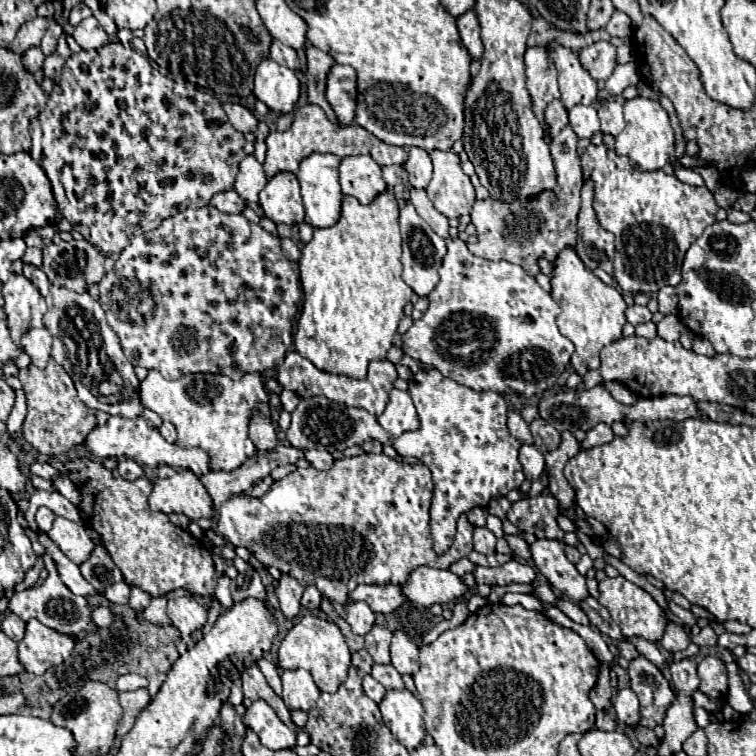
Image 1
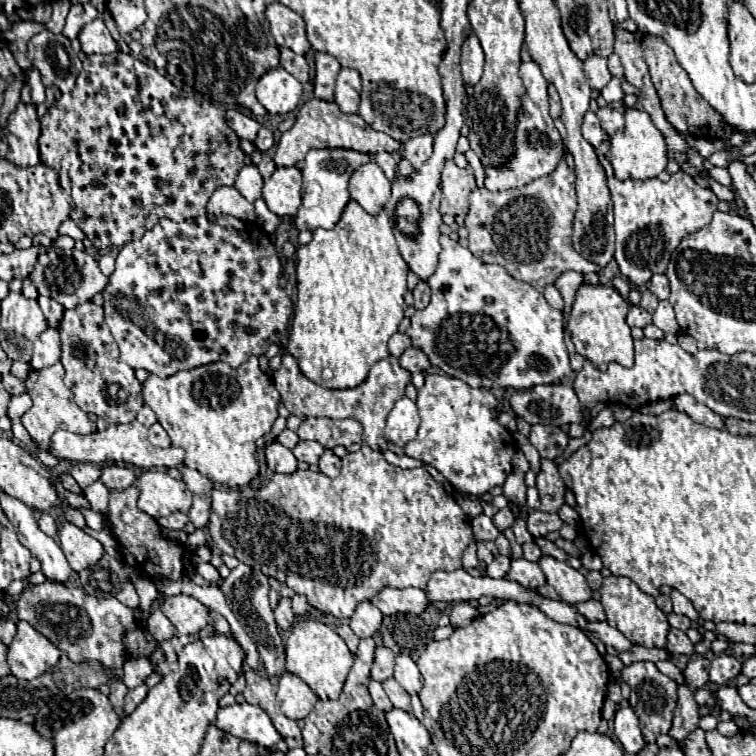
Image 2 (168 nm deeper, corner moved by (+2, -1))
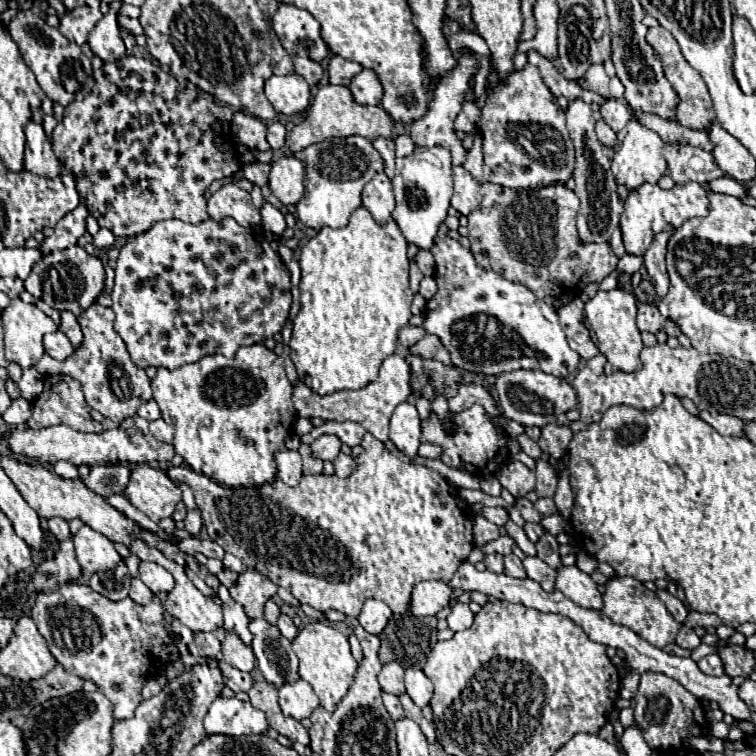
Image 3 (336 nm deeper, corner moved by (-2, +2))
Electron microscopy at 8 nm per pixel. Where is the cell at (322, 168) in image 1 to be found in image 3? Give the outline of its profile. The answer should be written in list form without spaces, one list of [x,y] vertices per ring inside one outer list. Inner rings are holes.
[[[362,136],[328,138],[320,144],[312,144],[302,152],[306,162],[306,194],[296,206],[300,222],[308,228],[320,230],[324,226],[342,228],[348,224],[350,214],[362,206],[360,192],[376,172],[382,170],[382,158],[374,150],[372,142]]]

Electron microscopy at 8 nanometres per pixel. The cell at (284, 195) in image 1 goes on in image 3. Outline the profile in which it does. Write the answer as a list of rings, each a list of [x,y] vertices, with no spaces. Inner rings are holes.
[[[282,156],[272,164],[270,190],[284,206],[296,206],[306,192],[304,162],[294,156]]]

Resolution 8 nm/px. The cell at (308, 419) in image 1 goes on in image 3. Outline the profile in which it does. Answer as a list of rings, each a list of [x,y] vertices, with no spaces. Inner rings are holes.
[[[328,420],[322,426],[314,426],[306,436],[302,436],[302,442],[312,444],[312,440],[316,440],[322,434],[334,434],[334,436],[340,438],[342,444],[348,444],[350,448],[354,448],[354,446],[360,444],[366,430],[358,422],[334,422],[334,420]]]

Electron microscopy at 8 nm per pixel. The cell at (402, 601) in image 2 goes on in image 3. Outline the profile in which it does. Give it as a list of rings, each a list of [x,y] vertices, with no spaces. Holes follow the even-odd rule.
[[[432,580],[432,582],[420,582],[412,590],[410,600],[410,612],[414,616],[436,616],[444,606],[450,604],[452,588],[448,588],[446,582]]]

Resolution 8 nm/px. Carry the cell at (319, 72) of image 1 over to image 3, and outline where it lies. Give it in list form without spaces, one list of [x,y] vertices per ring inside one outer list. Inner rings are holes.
[[[332,56],[330,62],[328,62],[328,80],[330,80],[330,84],[348,86],[352,76],[356,76],[360,70],[362,70],[360,64],[350,62],[342,56]]]

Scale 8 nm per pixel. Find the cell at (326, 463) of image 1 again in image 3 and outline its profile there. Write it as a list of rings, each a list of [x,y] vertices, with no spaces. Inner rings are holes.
[[[342,452],[336,456],[336,460],[334,460],[332,464],[334,464],[334,474],[340,476],[340,478],[350,476],[350,472],[356,468],[354,458],[352,458],[352,456],[346,456],[346,454],[342,454]]]

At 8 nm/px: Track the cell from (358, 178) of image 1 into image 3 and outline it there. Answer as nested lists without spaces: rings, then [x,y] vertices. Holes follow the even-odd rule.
[[[378,172],[362,190],[362,206],[370,210],[378,224],[386,224],[392,208],[394,208],[394,194],[392,182],[384,172]]]

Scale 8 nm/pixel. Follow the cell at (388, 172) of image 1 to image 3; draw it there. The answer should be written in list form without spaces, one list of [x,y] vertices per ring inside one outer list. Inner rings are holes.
[[[376,138],[372,144],[374,144],[374,148],[380,152],[380,156],[382,156],[382,160],[384,160],[384,172],[386,172],[390,178],[393,178],[396,170],[394,140],[388,140],[388,138]]]

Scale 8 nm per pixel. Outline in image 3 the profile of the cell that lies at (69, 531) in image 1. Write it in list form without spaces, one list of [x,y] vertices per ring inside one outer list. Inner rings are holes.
[[[82,526],[78,534],[74,536],[74,548],[76,548],[76,560],[86,572],[98,572],[98,570],[108,570],[116,560],[122,560],[120,554],[114,550],[112,542],[92,530],[90,526]]]

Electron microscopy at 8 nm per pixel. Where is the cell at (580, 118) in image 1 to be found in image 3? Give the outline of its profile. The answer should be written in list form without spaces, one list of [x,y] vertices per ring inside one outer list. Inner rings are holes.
[[[604,120],[596,122],[596,136],[604,146],[616,146],[616,134],[612,132],[612,128]]]

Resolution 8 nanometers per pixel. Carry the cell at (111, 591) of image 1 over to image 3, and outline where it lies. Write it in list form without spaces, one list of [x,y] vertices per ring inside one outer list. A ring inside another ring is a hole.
[[[134,578],[132,580],[132,586],[130,586],[130,598],[136,602],[136,604],[148,604],[150,602],[150,588],[140,580],[140,578]]]

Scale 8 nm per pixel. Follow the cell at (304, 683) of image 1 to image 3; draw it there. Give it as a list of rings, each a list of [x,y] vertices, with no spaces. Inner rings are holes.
[[[302,678],[296,680],[294,684],[284,684],[280,688],[280,708],[286,716],[292,716],[296,720],[308,718],[318,704],[320,700],[314,694],[312,686]]]

